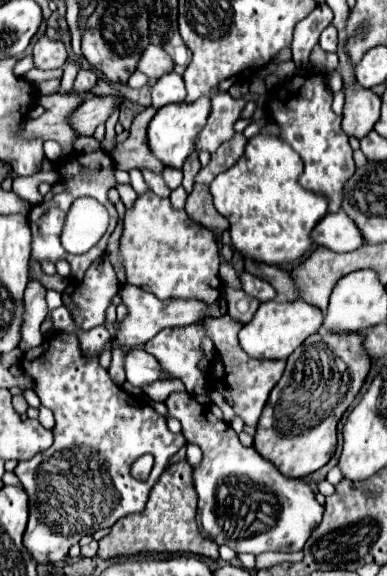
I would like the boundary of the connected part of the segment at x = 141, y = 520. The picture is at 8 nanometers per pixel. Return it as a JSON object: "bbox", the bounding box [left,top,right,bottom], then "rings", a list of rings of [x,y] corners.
{"bbox":[98,462,218,560],"rings":[[[178,462],[164,470],[160,480],[150,490],[150,500],[142,514],[132,514],[118,520],[112,532],[100,540],[98,556],[102,560],[116,556],[132,556],[140,552],[168,552],[168,554],[196,554],[218,560],[218,544],[202,536],[196,524],[196,492],[192,484],[192,466]]]}

